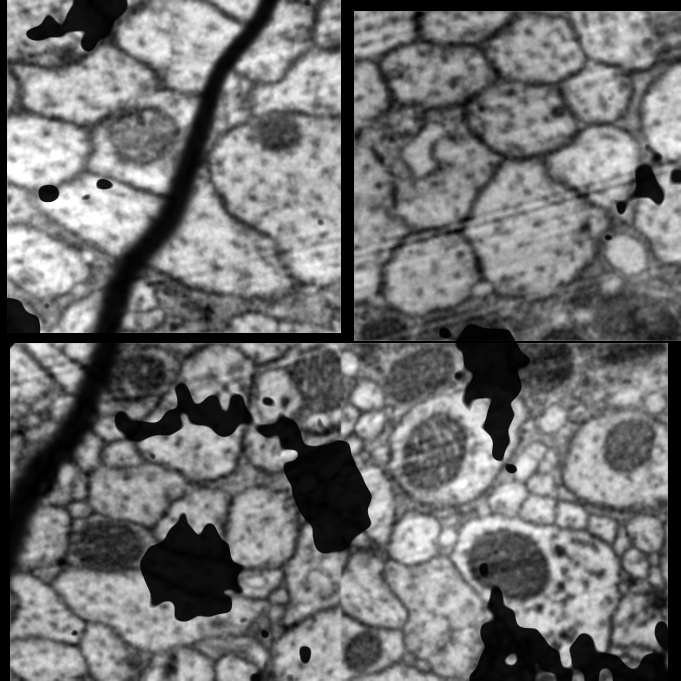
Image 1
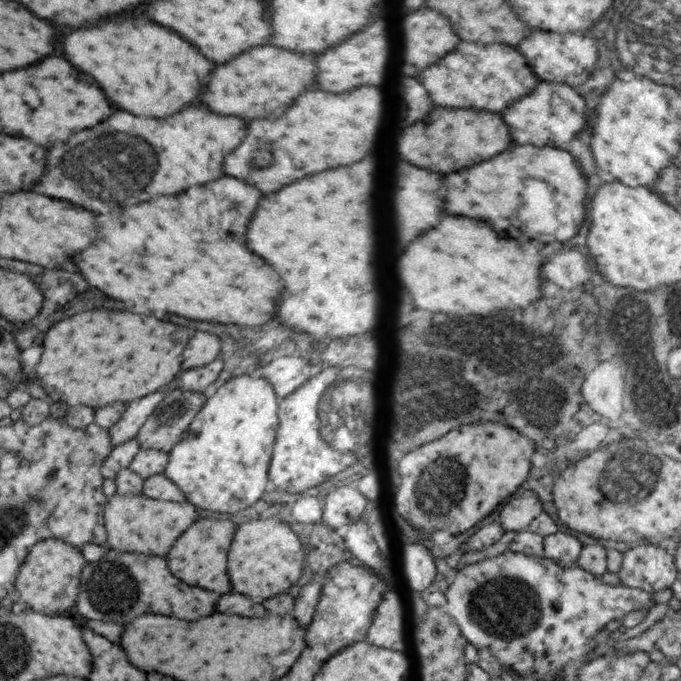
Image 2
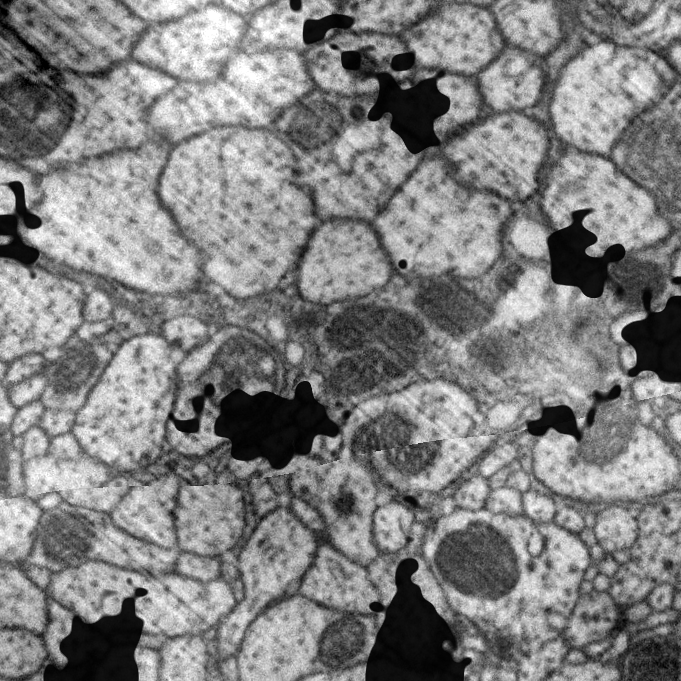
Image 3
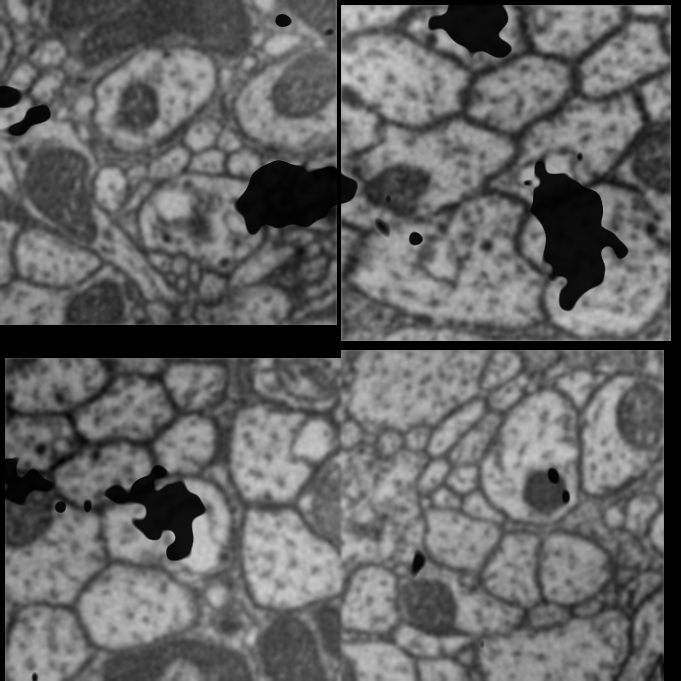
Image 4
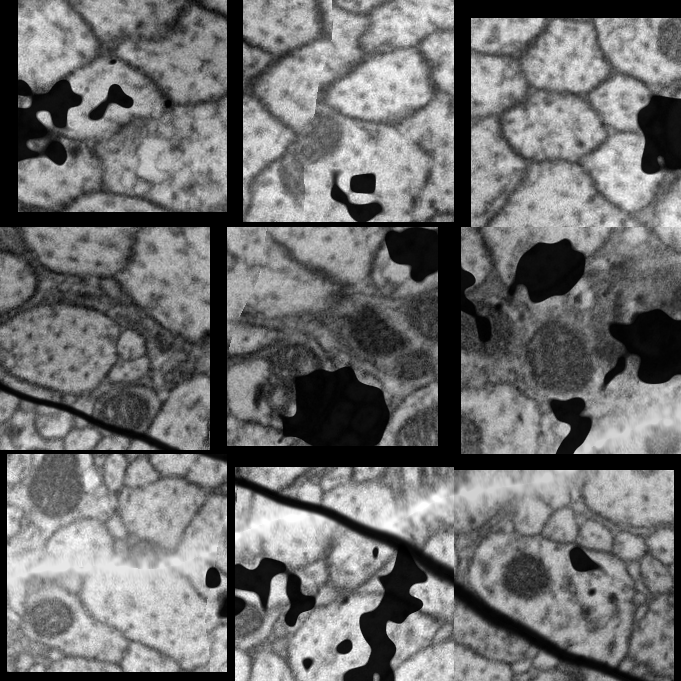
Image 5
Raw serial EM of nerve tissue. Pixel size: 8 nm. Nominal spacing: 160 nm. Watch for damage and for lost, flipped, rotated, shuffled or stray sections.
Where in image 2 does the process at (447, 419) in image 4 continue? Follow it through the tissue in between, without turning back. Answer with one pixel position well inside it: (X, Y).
(135, 414)

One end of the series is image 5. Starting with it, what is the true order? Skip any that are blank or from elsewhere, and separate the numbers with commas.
5, 1, 3, 2, 4

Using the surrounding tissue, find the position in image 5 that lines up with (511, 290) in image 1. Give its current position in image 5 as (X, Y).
(505, 276)

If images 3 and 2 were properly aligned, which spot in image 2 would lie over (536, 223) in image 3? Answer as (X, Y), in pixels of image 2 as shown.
(599, 264)

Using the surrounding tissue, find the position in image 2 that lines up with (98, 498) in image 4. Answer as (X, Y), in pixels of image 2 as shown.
(413, 156)

